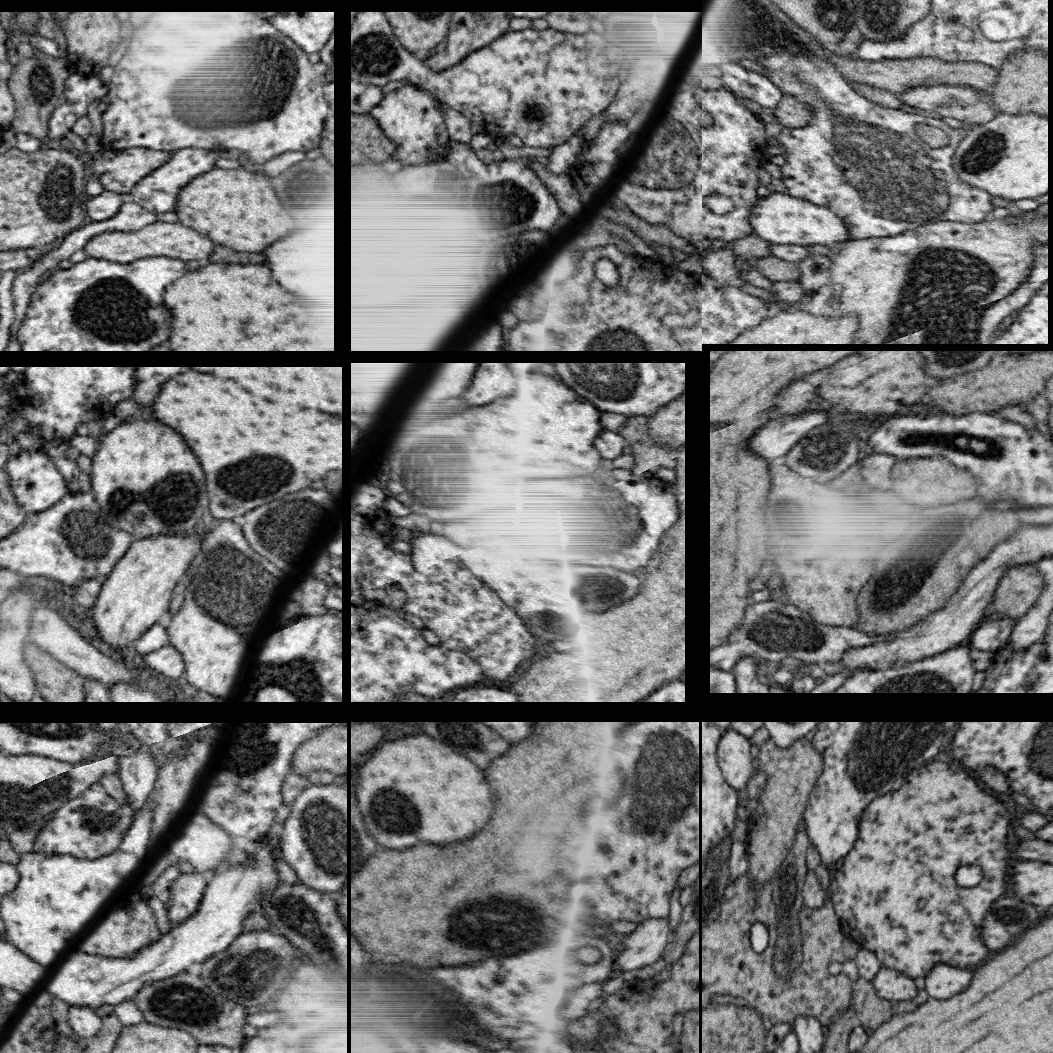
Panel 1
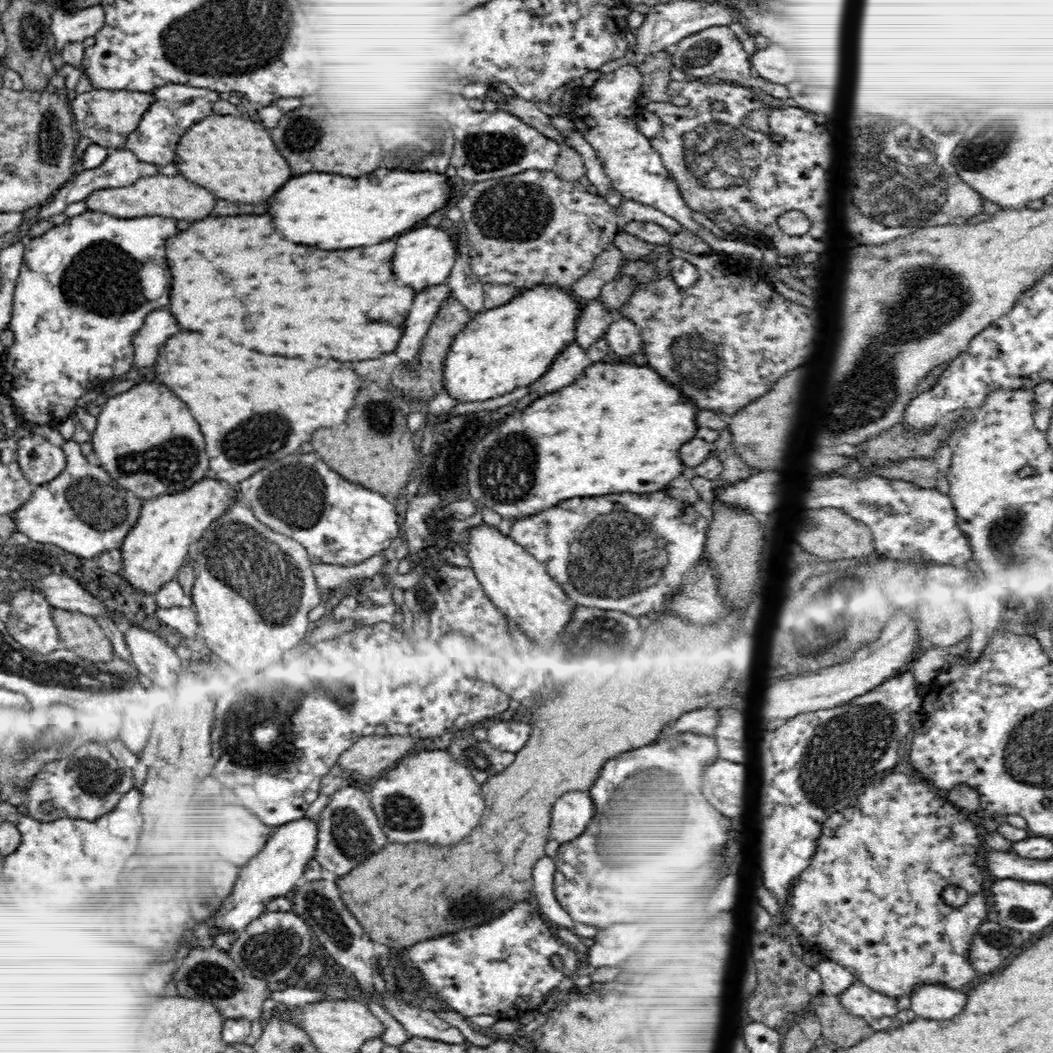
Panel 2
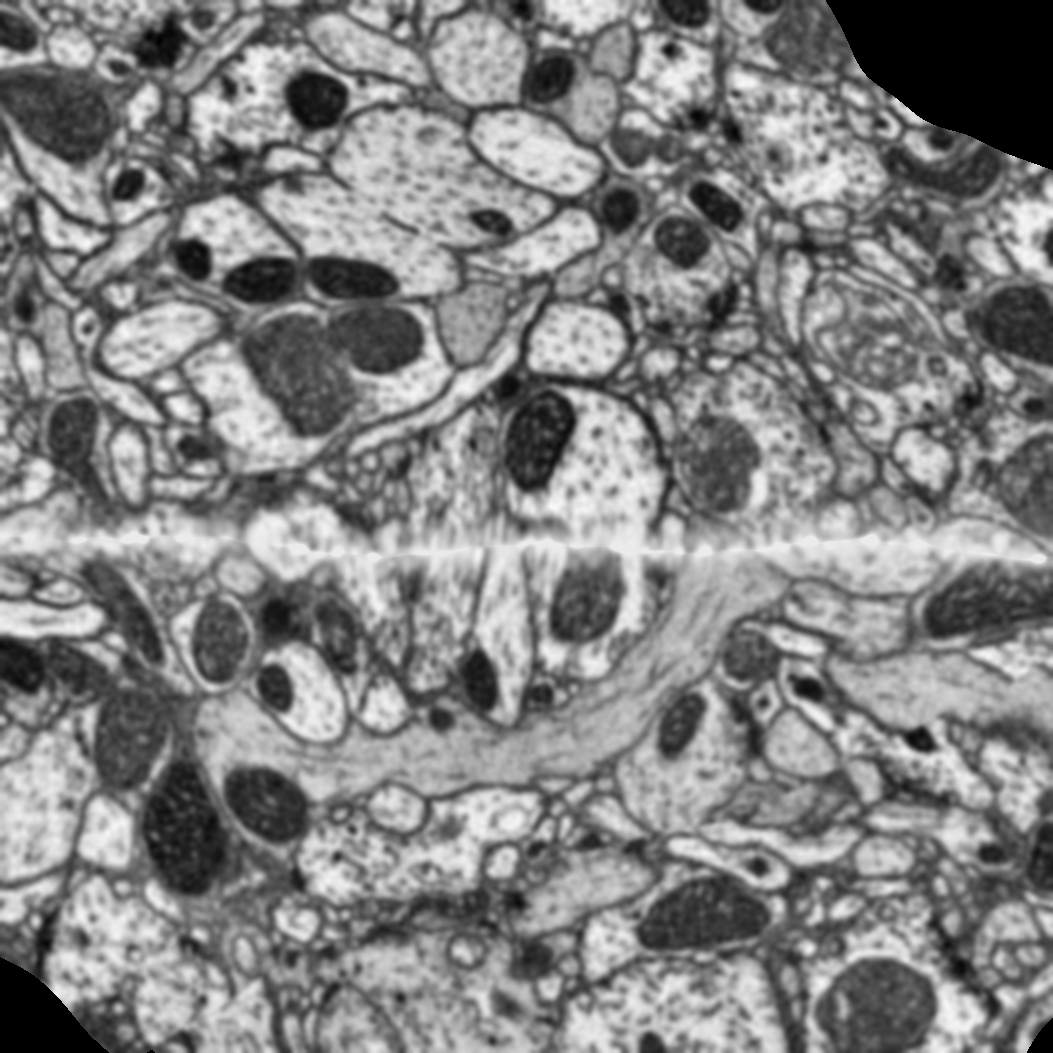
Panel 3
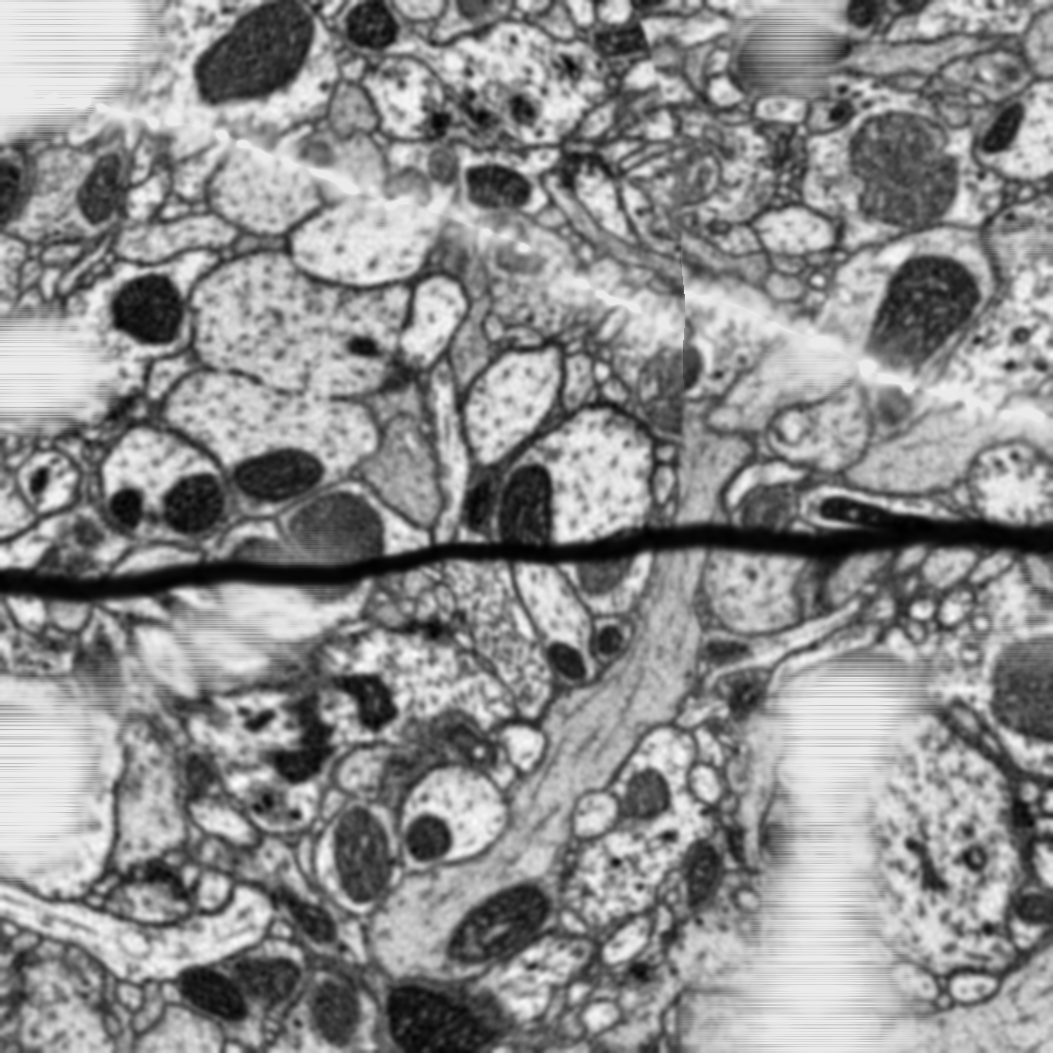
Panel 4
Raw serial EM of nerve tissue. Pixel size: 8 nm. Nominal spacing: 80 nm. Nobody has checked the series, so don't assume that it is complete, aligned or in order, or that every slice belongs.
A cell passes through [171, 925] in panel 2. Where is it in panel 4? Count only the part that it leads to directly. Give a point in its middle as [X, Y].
[154, 903]

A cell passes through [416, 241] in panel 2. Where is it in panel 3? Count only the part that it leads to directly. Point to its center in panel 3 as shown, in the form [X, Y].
[572, 233]

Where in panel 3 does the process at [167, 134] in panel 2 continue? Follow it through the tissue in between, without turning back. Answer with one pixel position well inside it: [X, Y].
[437, 3]

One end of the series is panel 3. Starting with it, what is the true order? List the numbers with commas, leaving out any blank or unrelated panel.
3, 4, 1, 2

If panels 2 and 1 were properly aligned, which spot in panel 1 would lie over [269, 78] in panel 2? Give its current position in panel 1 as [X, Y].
[278, 133]

